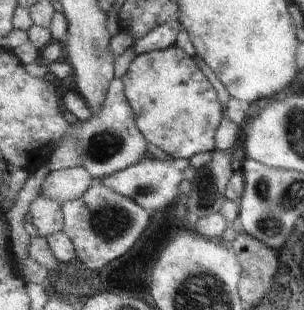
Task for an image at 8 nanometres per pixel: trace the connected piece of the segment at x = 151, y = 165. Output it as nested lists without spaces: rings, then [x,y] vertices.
[[[143,157],[135,164],[125,170],[119,171],[100,181],[103,186],[115,190],[117,194],[132,198],[139,206],[145,207],[145,210],[155,210],[161,212],[169,208],[171,204],[177,206],[176,200],[179,196],[179,186],[185,180],[185,170],[189,168],[189,159],[176,158],[147,158]]]

